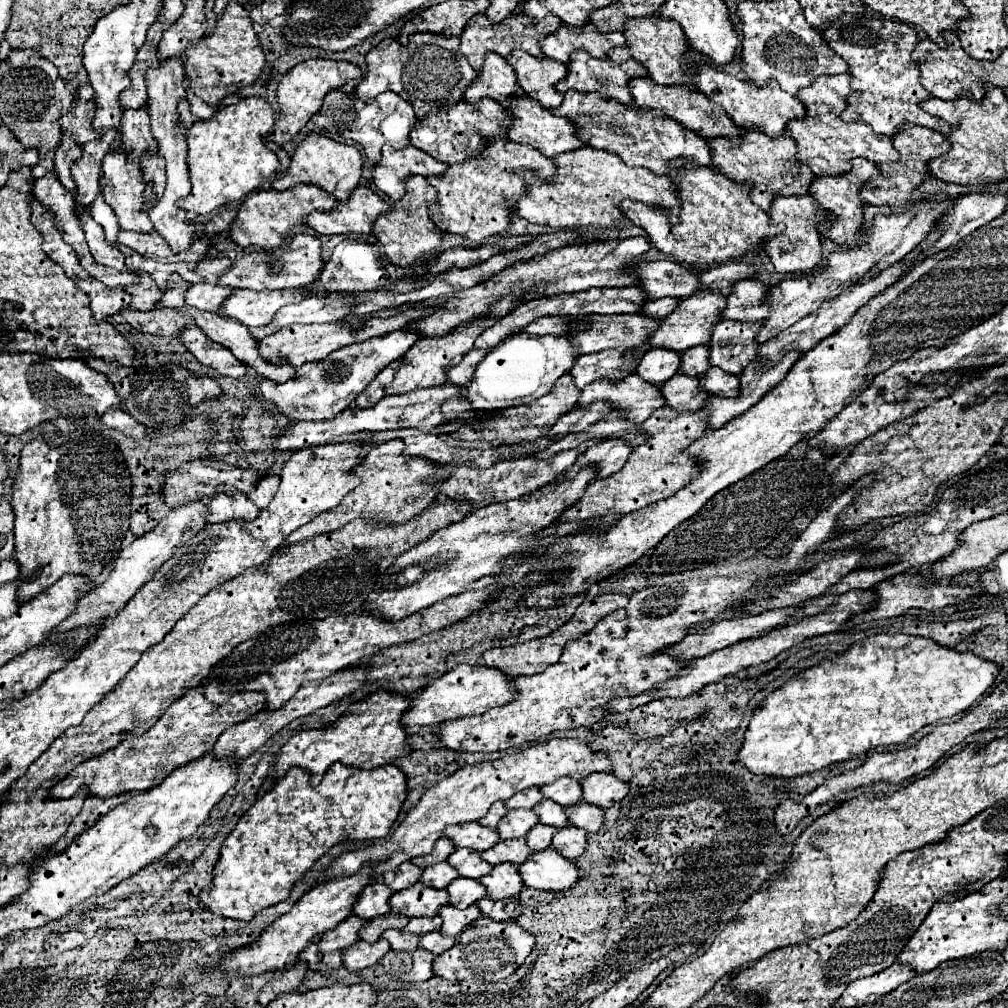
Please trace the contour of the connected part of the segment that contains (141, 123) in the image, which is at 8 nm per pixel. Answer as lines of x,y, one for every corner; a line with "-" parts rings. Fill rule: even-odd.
143,106
143,108
139,108
139,110
127,108
127,110
123,112
119,132
121,132
121,138
123,138
123,140
121,140
123,146
133,150
133,158
135,158
137,162
141,162
141,156
143,156
145,152
149,152
149,154
155,154
155,152
157,152
155,138
151,138
147,106

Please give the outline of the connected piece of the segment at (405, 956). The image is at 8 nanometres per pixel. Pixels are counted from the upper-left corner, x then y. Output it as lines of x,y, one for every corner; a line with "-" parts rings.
389,950
383,960
381,966
385,968
385,972
391,978
403,980
407,984
415,984
415,982
423,982
433,978
433,960
435,954
427,952
427,950
415,950
415,952
403,952
403,950

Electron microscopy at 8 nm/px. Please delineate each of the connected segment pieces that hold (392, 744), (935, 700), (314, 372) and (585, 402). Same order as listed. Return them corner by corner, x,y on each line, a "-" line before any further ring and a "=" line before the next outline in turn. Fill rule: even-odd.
379,690
369,694
367,698
351,704
345,714
337,718
331,726
323,730
301,730
297,732
277,754
273,768
269,768
267,780
279,780
283,774
291,768
303,768
311,774
311,784
317,786
325,774
325,770
333,762
341,762
345,766
355,766
361,770
371,770
383,764
389,764
391,760
403,756
409,752
407,746
407,734
401,728
401,714
409,706
407,696
399,696
387,690
=
907,634
869,636
851,646
839,658
823,660
819,666
801,672
783,688
775,690
753,714
745,732
743,748
739,750
739,762
753,774
791,778
817,772
829,764
865,754
877,746
907,742
923,726
941,718
953,718
955,714
971,708
995,682
999,670
999,664
991,660
979,658
971,652
957,652
953,648
939,646
931,638
=
395,330
385,336
365,340
361,344
343,346
331,354
337,358
303,364
297,370
295,380
289,380
285,384
263,380
261,394
265,400
277,404
281,412
291,420
329,420
341,410
345,410
385,366
401,358
417,340
419,334
415,334
415,330
=
629,374
621,382
597,380
581,390
579,408
587,408
597,398
611,400
613,408
625,416
629,422
641,424
645,422
657,408
665,406
663,394
659,394
659,386
639,378
639,374

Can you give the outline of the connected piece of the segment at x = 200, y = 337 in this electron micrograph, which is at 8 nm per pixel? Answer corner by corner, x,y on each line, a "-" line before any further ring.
187,326
187,330
183,330
179,334
183,346
205,366
217,370
223,376
231,376
231,378
241,378
247,372
247,366
243,362
239,362
229,348
213,342
211,338
207,338
203,334
201,328

